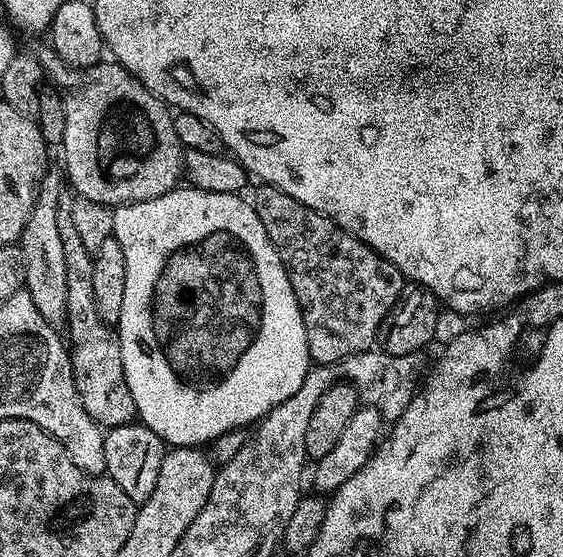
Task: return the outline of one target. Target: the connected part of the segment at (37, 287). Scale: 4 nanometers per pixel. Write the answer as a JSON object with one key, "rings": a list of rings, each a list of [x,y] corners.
{"rings":[[[54,169],[48,170],[36,190],[35,204],[31,206],[29,221],[25,221],[25,229],[17,244],[23,258],[23,287],[29,293],[29,297],[33,297],[37,313],[41,313],[47,324],[56,329],[62,328],[67,321],[65,292],[68,281],[65,273],[65,253],[57,230],[57,209],[63,194],[65,183],[60,172],[58,175]]]}

